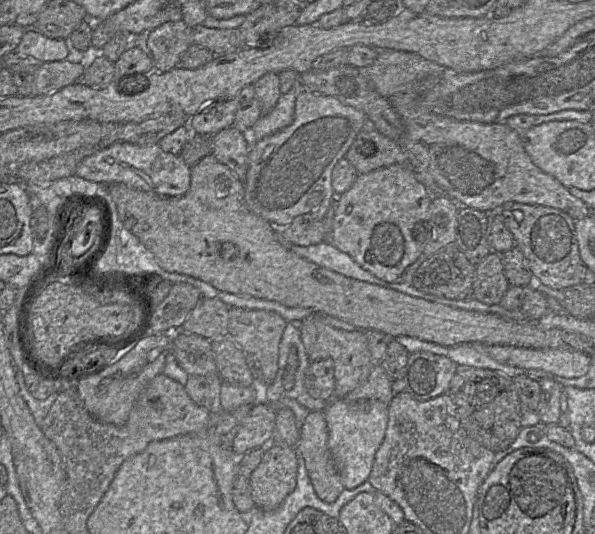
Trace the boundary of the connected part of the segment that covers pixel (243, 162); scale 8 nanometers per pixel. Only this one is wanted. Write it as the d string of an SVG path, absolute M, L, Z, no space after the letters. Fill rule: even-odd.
M233 126L211 136L211 154L242 182L247 173L249 150L244 133Z

